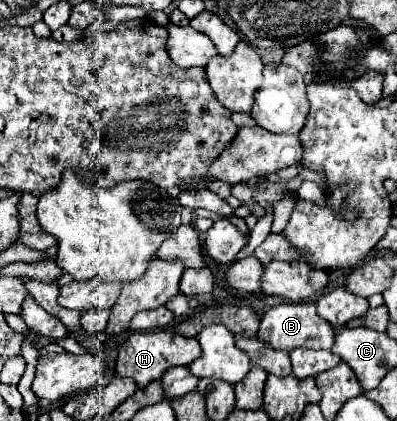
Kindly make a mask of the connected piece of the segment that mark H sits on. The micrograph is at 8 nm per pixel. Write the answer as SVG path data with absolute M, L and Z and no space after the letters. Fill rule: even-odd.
M157 330L157 332L135 332L119 350L117 358L117 374L121 378L131 378L137 382L139 388L145 388L149 382L159 380L165 370L173 366L189 366L193 360L201 356L201 346L197 338L183 338L171 330Z

